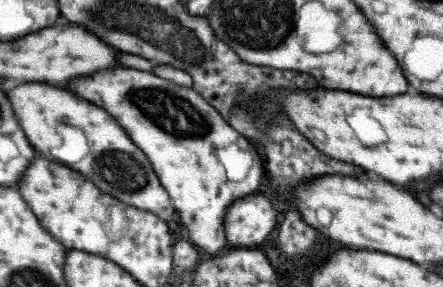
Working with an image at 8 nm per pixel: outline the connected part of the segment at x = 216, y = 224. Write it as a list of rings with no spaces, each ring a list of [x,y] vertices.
[[[115,68],[97,72],[95,80],[85,76],[85,94],[79,94],[87,102],[95,102],[121,125],[129,141],[147,157],[158,181],[171,199],[177,212],[185,238],[205,254],[217,256],[225,251],[226,238],[223,219],[227,208],[235,200],[255,193],[264,173],[259,147],[240,133],[235,132],[206,99],[188,84],[181,86],[161,80],[149,72],[137,72],[133,68]]]

